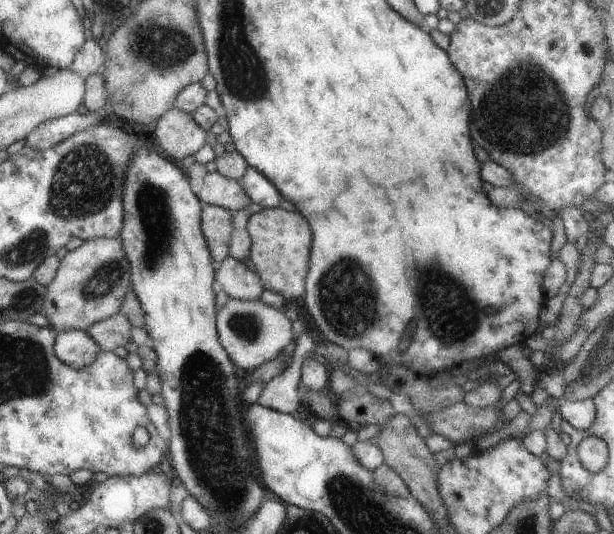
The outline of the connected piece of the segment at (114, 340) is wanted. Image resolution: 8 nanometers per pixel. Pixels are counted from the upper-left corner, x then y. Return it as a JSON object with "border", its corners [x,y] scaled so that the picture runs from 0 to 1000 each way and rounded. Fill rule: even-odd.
{"border":[[[192,582],[176,596],[148,605],[137,620],[164,655],[181,659],[187,650],[202,650],[210,639],[213,610],[210,599]]]}

